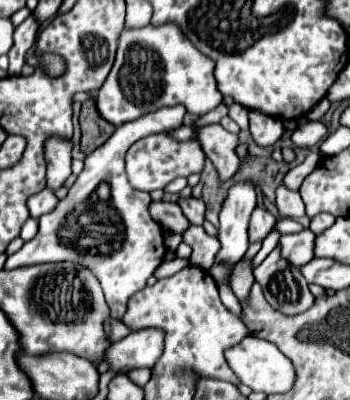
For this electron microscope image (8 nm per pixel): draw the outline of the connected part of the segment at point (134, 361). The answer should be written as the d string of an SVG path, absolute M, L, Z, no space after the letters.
M159 329L133 331L121 341L113 343L101 361L109 365L111 371L131 371L137 367L151 367L163 353L163 333Z

